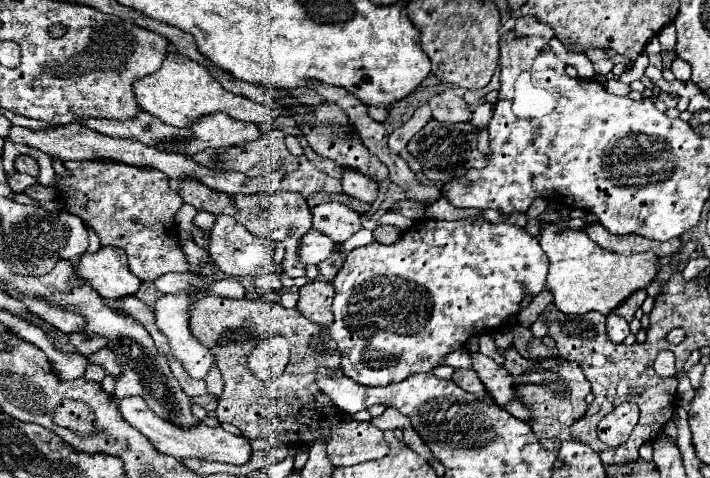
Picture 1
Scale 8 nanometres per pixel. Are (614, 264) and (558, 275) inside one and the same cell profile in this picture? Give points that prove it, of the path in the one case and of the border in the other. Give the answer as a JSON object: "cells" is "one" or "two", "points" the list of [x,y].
{"cells":"one","points":[[591,268]]}

